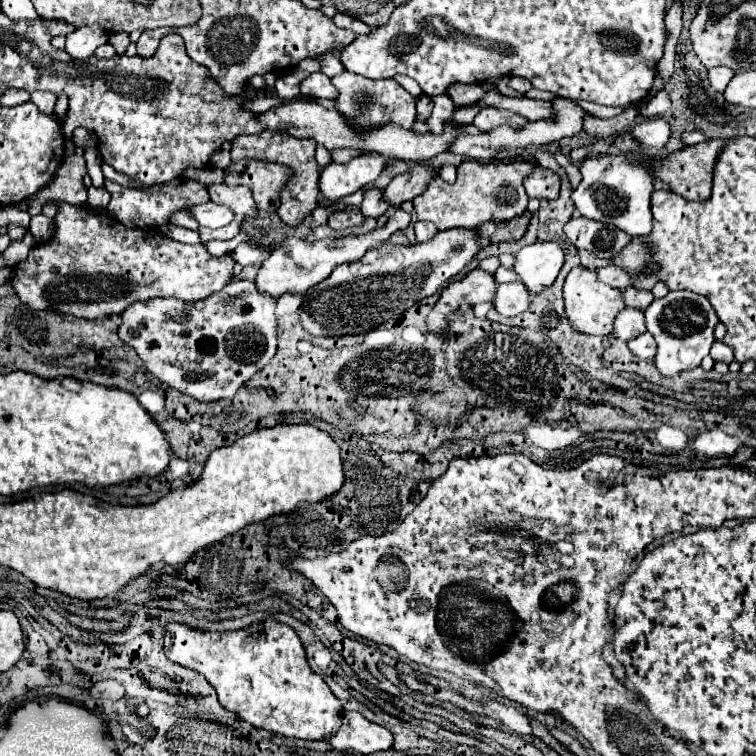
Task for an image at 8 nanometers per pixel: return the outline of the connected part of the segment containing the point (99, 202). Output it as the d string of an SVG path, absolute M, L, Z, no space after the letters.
M89 187L87 189L87 203L91 207L107 207L109 205L109 193L103 189L103 187Z

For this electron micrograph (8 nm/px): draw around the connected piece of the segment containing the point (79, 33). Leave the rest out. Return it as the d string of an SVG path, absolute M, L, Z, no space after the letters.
M85 25L67 35L65 49L73 59L83 61L83 59L91 57L99 45L107 43L107 39L109 39L109 35L105 33L105 29L101 25Z

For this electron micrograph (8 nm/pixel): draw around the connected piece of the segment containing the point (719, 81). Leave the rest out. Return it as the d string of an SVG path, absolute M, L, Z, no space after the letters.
M715 67L709 71L709 81L711 81L711 87L715 87L717 91L725 91L727 83L733 79L735 71L729 69L729 67Z

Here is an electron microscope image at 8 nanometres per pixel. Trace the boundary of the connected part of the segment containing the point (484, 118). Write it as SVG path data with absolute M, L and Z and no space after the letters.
M483 107L473 121L473 125L479 131L491 131L491 129L501 127L501 125L509 125L513 129L523 129L527 123L529 123L529 119L525 119L523 115L517 115L513 111L495 109L495 107Z

